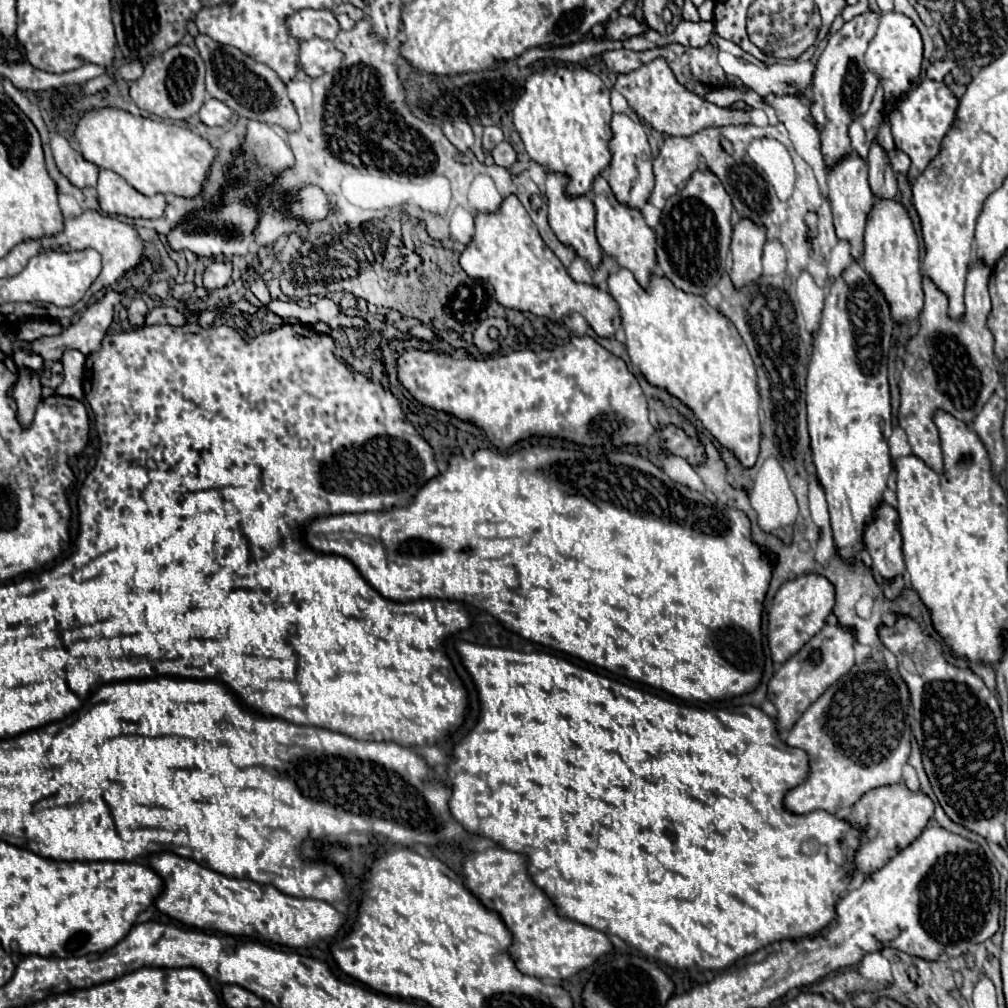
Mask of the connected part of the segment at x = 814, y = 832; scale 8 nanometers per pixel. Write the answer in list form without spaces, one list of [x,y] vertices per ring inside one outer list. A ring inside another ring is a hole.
[[[458,642],[456,644],[456,652],[460,654],[462,666],[468,670],[468,674],[474,680],[474,686],[478,690],[478,700],[480,700],[480,718],[474,724],[474,728],[452,748],[452,762],[448,764],[448,786],[452,788],[452,798],[450,798],[450,814],[452,818],[472,836],[480,836],[480,838],[488,838],[492,842],[496,842],[500,848],[522,854],[528,862],[528,876],[530,880],[546,892],[546,896],[552,900],[552,904],[556,906],[558,914],[564,918],[570,918],[574,922],[580,922],[584,926],[590,926],[594,930],[600,930],[604,934],[614,934],[618,938],[622,938],[624,942],[632,944],[634,948],[638,948],[642,954],[652,956],[664,964],[670,964],[674,968],[690,968],[696,966],[698,970],[722,970],[732,966],[736,960],[776,942],[776,940],[784,940],[784,938],[804,938],[804,936],[814,936],[816,932],[820,932],[830,920],[834,920],[836,912],[834,912],[834,904],[838,900],[838,894],[842,890],[848,888],[850,880],[854,878],[852,872],[852,854],[858,848],[858,830],[854,830],[846,820],[838,820],[836,816],[828,814],[828,812],[810,812],[804,816],[796,816],[784,810],[782,806],[782,798],[784,794],[798,786],[806,774],[808,774],[808,754],[804,750],[798,748],[790,748],[784,742],[778,740],[778,732],[776,732],[776,724],[770,716],[766,716],[760,708],[756,706],[734,706],[734,708],[722,708],[722,710],[704,710],[698,706],[688,706],[688,704],[678,704],[678,702],[670,702],[664,698],[658,698],[650,692],[642,692],[636,688],[630,688],[618,680],[594,674],[590,670],[578,668],[570,662],[566,662],[564,658],[556,658],[552,654],[544,654],[544,652],[516,652],[516,650],[508,650],[508,648],[494,648],[494,646],[478,646],[478,644],[470,644],[470,642]]]

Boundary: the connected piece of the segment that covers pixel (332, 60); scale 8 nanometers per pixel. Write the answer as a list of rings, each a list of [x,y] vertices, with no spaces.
[[[312,38],[300,44],[300,66],[310,78],[334,72],[340,66],[340,62],[342,52],[338,52],[330,40]]]

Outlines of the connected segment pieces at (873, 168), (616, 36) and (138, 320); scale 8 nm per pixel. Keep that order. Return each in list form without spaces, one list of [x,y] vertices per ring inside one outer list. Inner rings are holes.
[[[874,142],[868,154],[868,162],[870,162],[870,188],[876,200],[894,200],[896,198],[896,178],[894,172],[890,168],[888,156],[884,154],[884,150]]]
[[[616,16],[606,22],[606,36],[612,40],[626,42],[632,36],[640,36],[648,32],[648,24],[634,16]]]
[[[132,300],[128,304],[128,322],[132,326],[144,326],[146,312],[148,312],[148,306],[144,304],[144,300]]]

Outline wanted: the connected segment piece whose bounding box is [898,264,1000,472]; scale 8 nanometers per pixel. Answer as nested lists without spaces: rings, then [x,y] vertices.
[[[972,264],[966,280],[966,316],[960,322],[948,318],[946,296],[924,278],[924,310],[920,314],[920,330],[908,342],[900,366],[900,414],[898,422],[908,434],[914,456],[922,458],[934,472],[942,472],[942,444],[938,428],[934,424],[934,412],[950,412],[964,424],[972,424],[974,416],[984,408],[986,400],[994,394],[1000,374],[994,362],[994,336],[986,328],[990,316],[988,294],[990,270],[980,264]]]

